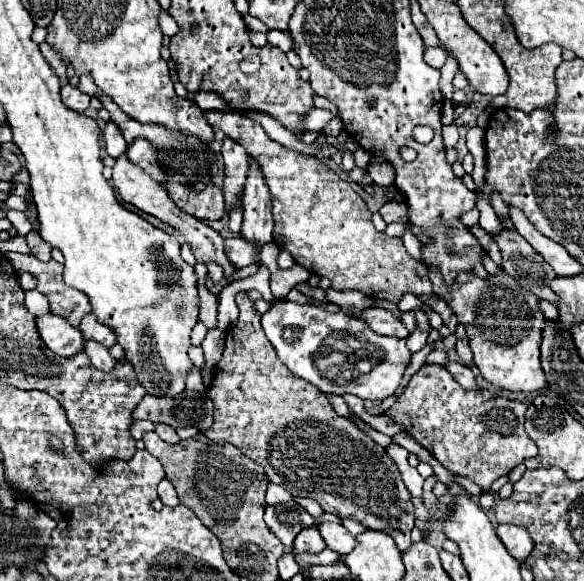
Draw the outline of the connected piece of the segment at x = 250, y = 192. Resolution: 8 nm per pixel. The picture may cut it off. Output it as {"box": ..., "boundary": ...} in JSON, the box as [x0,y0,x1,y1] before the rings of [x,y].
{"box":[242,158,272,246],"boundary":[[[250,158],[250,172],[244,190],[244,222],[242,234],[248,242],[256,242],[256,246],[264,246],[272,242],[272,198],[268,186],[264,184],[264,176],[260,166]]]}

